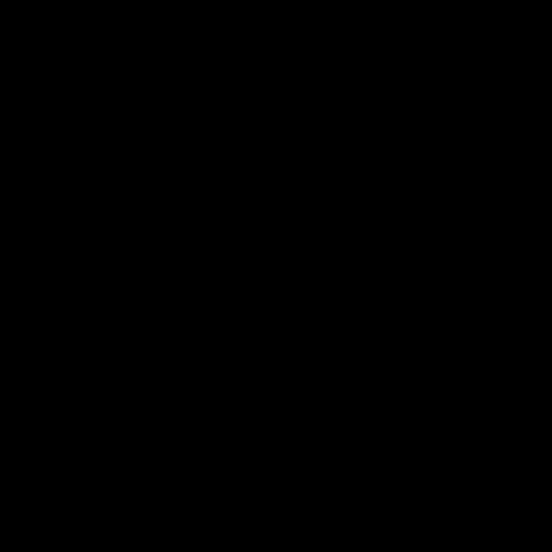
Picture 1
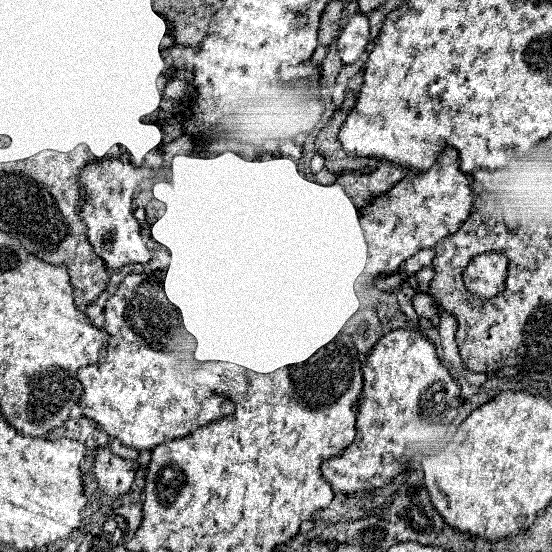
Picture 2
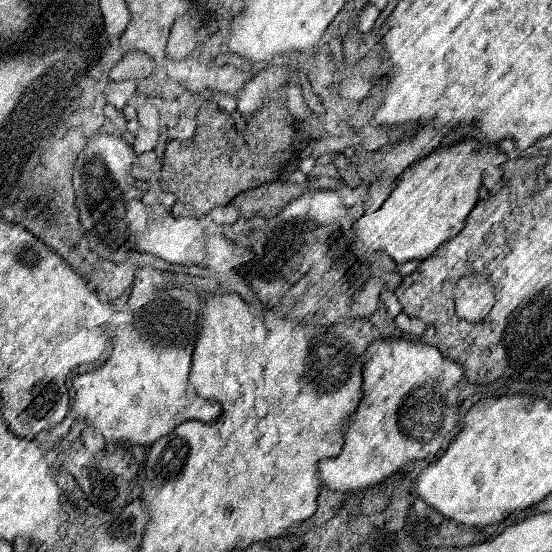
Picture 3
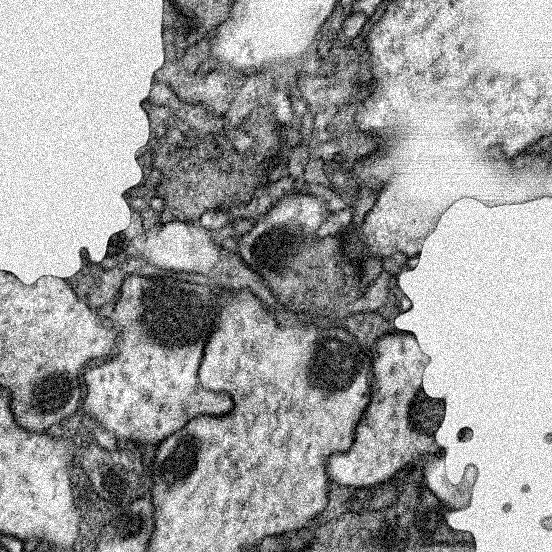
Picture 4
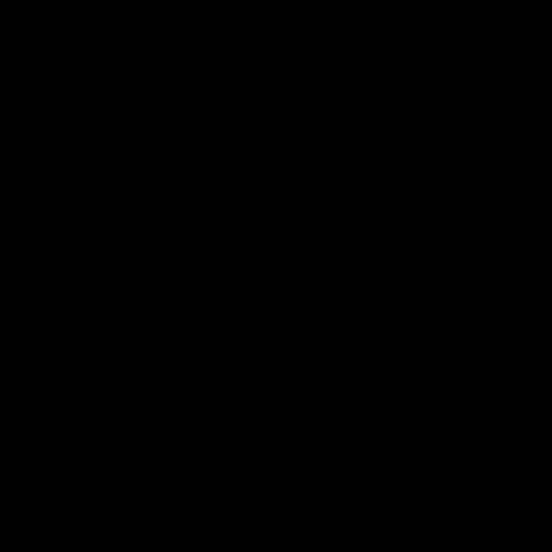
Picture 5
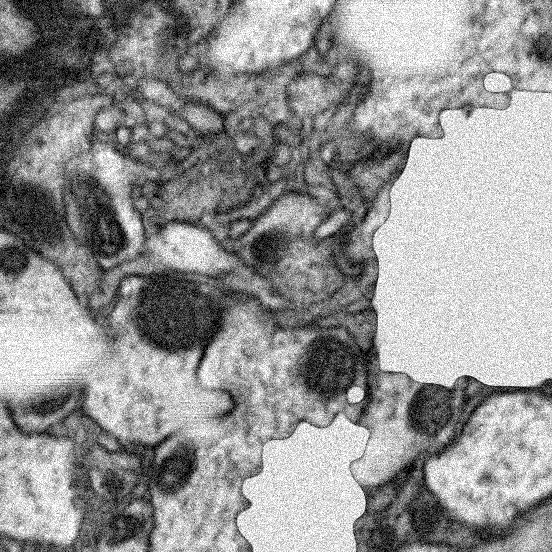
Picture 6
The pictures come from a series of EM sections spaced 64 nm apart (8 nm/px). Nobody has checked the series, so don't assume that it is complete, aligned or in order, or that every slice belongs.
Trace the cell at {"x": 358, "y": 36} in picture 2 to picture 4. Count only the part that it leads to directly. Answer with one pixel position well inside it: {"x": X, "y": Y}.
{"x": 353, "y": 24}

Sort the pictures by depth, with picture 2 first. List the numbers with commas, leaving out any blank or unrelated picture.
2, 6, 4, 3

